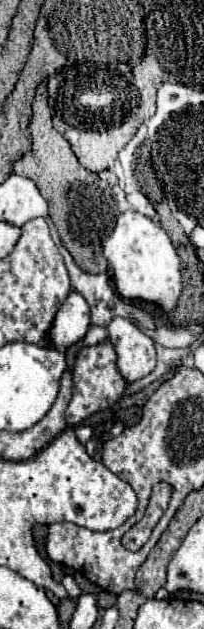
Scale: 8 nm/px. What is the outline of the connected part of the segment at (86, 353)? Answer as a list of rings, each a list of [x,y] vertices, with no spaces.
[[[105,340],[99,346],[91,346],[91,348],[83,348],[75,360],[75,368],[73,368],[73,398],[65,410],[65,420],[69,426],[77,426],[81,424],[85,418],[93,416],[95,412],[107,410],[109,406],[113,406],[119,396],[125,390],[125,380],[121,378],[121,374],[117,372],[117,366],[113,364],[113,346],[109,344],[109,340]]]

